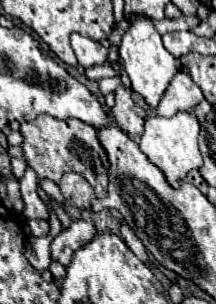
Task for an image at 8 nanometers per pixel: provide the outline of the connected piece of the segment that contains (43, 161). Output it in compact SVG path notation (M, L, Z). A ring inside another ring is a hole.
M42 114L32 122L22 122L20 132L24 136L22 150L28 160L28 166L32 166L40 178L50 178L58 184L64 172L74 170L90 182L98 198L106 198L108 158L106 158L104 148L98 142L98 132L94 130L94 126L86 122L78 122L76 118L58 120L54 116Z

